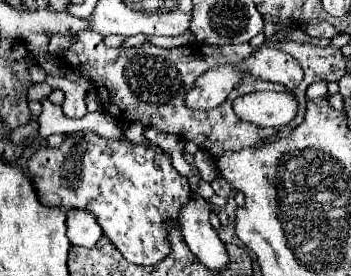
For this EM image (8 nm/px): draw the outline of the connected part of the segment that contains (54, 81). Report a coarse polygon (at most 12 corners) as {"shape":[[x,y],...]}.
{"shape":[[47,76],[47,84],[65,92],[63,112],[71,118],[87,114],[85,94],[91,90],[89,76],[77,82]]}

